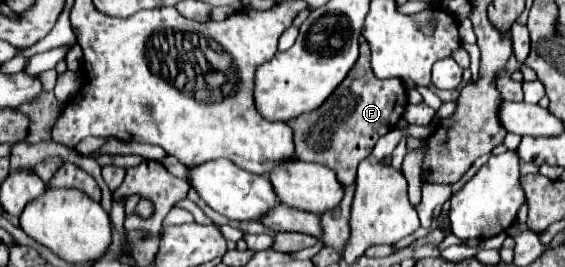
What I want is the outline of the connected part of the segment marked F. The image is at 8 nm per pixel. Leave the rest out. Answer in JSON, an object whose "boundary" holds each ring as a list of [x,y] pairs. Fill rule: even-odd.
{"boundary":[[[361,41],[359,45],[359,59],[349,71],[349,75],[343,79],[341,87],[329,95],[329,99],[295,119],[289,119],[287,125],[293,129],[293,143],[297,159],[321,163],[335,171],[337,181],[341,185],[351,185],[357,175],[357,165],[373,151],[379,137],[395,129],[397,121],[405,113],[407,105],[407,91],[401,79],[377,79],[369,65],[369,45],[367,41]],[[321,119],[343,119],[337,123],[335,131],[333,125],[321,129]]]}

